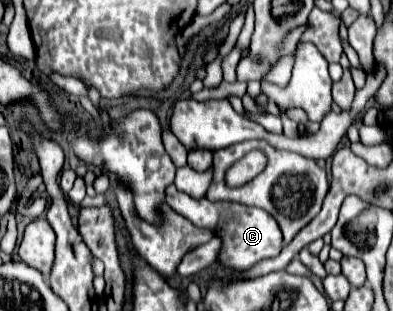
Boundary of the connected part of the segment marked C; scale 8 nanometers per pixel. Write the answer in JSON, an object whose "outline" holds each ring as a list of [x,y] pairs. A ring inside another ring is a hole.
{"outline":[[[175,185],[167,187],[165,199],[173,211],[177,211],[183,217],[187,217],[189,221],[193,221],[193,225],[211,227],[215,231],[215,235],[219,235],[223,239],[223,251],[221,251],[219,263],[227,269],[247,271],[261,259],[277,257],[283,249],[281,229],[279,229],[277,221],[273,219],[273,215],[269,215],[265,209],[241,205],[235,201],[209,201],[205,197],[195,199],[195,197],[189,197],[187,193],[177,191]]]}

